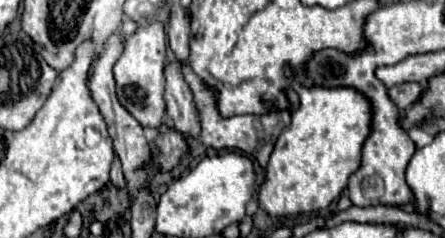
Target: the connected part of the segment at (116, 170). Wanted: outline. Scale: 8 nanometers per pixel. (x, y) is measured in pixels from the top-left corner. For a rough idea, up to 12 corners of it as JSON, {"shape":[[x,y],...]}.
{"shape":[[115,156],[111,166],[111,182],[117,188],[125,186],[121,160]]}

